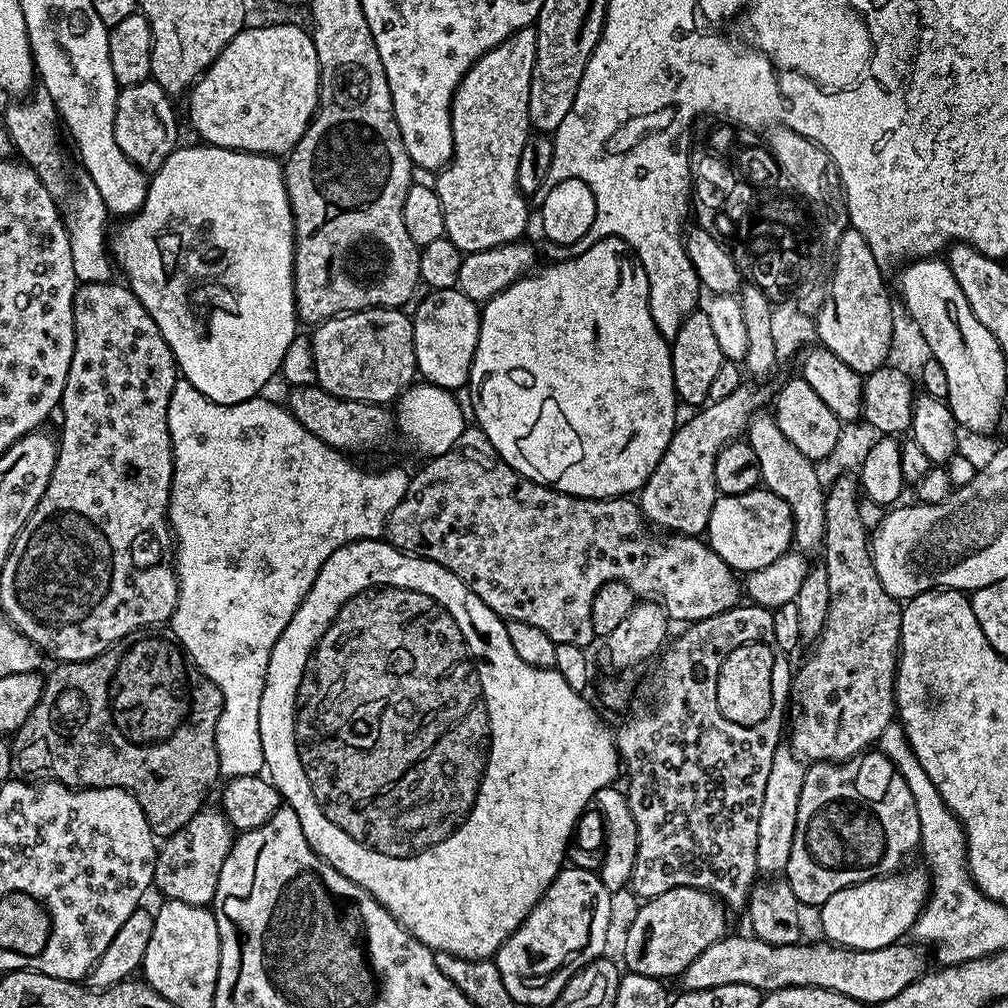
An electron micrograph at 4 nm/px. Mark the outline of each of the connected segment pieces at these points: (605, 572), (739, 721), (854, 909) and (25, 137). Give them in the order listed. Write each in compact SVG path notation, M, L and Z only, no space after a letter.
M468 426L465 427L462 438L458 438L458 442L454 442L454 446L450 446L450 450L446 450L446 454L431 457L416 473L414 471L411 473L406 494L402 498L402 502L398 502L398 506L394 506L388 519L386 539L399 552L407 552L410 556L421 556L423 560L438 562L438 566L450 570L450 574L457 576L470 591L478 594L478 598L482 598L482 602L486 602L486 606L490 606L490 610L494 610L494 614L498 614L501 620L505 622L517 620L526 622L530 626L538 626L538 630L542 630L542 634L549 636L556 644L569 644L582 649L587 649L588 643L593 643L597 639L594 634L594 622L590 618L590 610L594 606L594 594L598 594L602 585L611 580L626 582L632 587L632 591L636 593L637 597L654 600L661 604L668 613L669 621L672 622L705 620L714 614L722 614L726 610L737 607L741 603L742 584L741 581L740 584L736 581L737 573L726 562L722 562L722 558L718 558L716 551L707 542L700 536L679 534L665 535L663 537L665 540L659 540L656 536L648 537L649 525L639 507L633 501L631 504L630 501L631 499L628 498L595 500L585 496L571 496L565 492L558 492L554 488L548 488L544 484L536 484L530 478L518 474L518 470L514 470L502 459L498 450L494 450L490 438L486 438L486 434L481 428Z
M748 638L736 646L740 648L730 654L720 674L720 708L726 714L724 720L732 722L734 726L760 726L774 716L776 702L785 705L789 703L794 668L793 665L788 665L789 657L778 646L775 638Z
M923 867L907 868L830 894L818 908L823 939L854 950L882 950L903 941L916 925L930 891L929 873Z
M37 83L25 100L14 100L10 103L12 104L5 112L2 112L2 118L6 122L12 147L21 161L38 174L47 192L61 208L64 228L70 238L71 257L77 281L83 284L109 283L113 277L110 268L112 262L109 257L106 258L104 244L104 226L106 218L108 219L108 211L92 179L82 176L74 187L68 176L66 158L60 144L60 119L49 90L44 84Z

